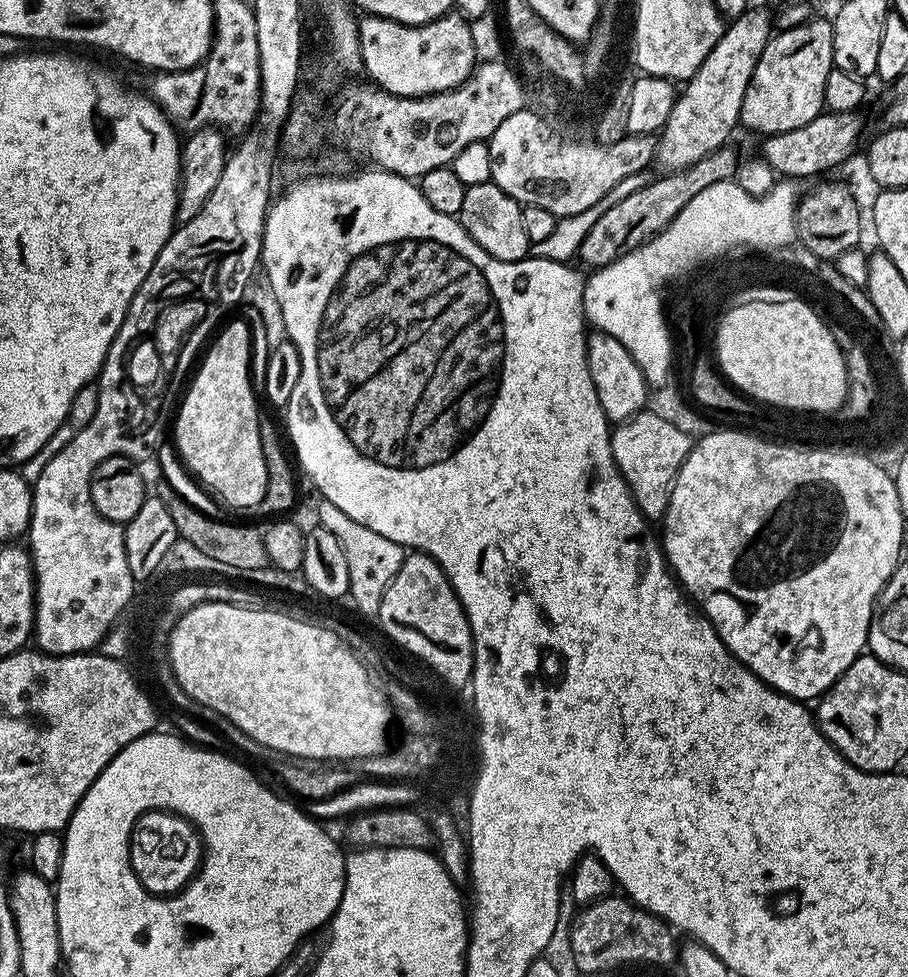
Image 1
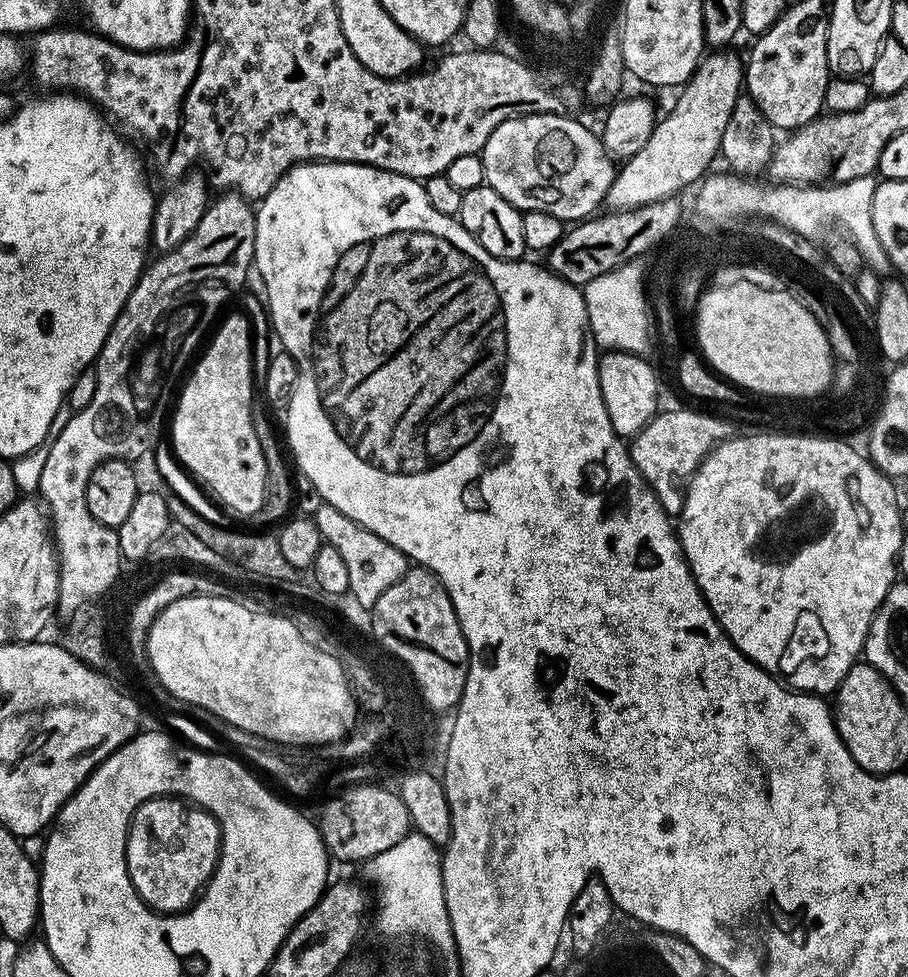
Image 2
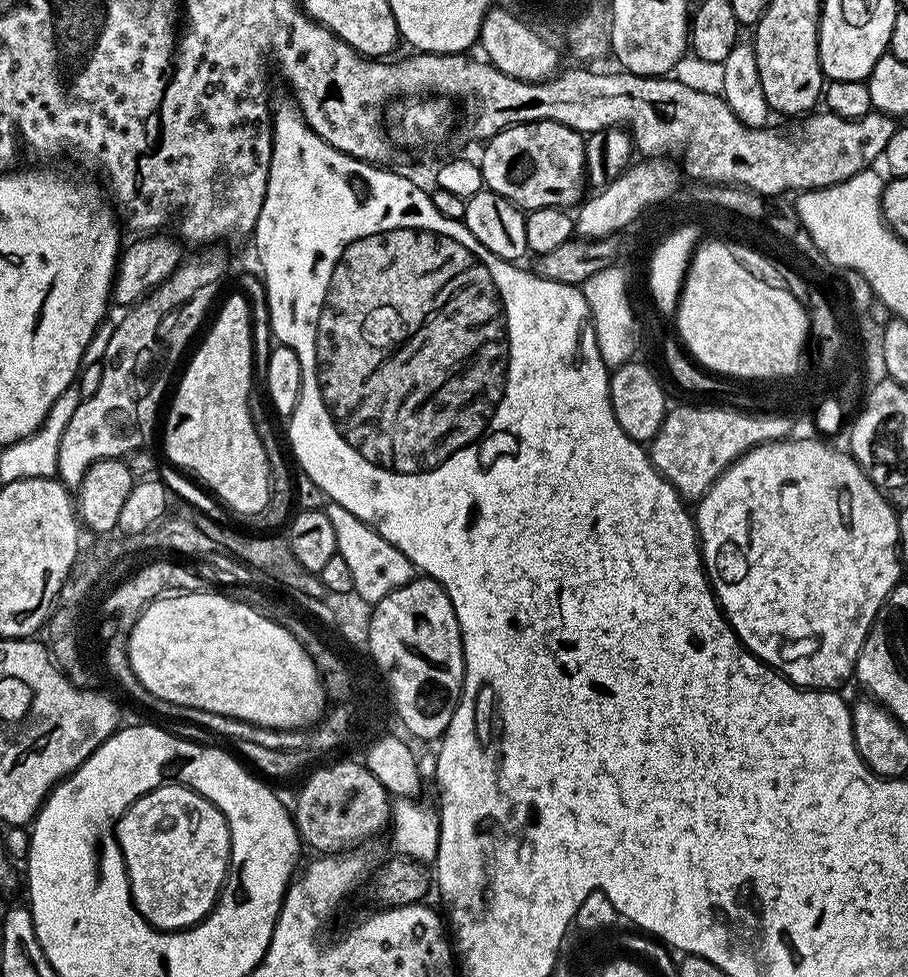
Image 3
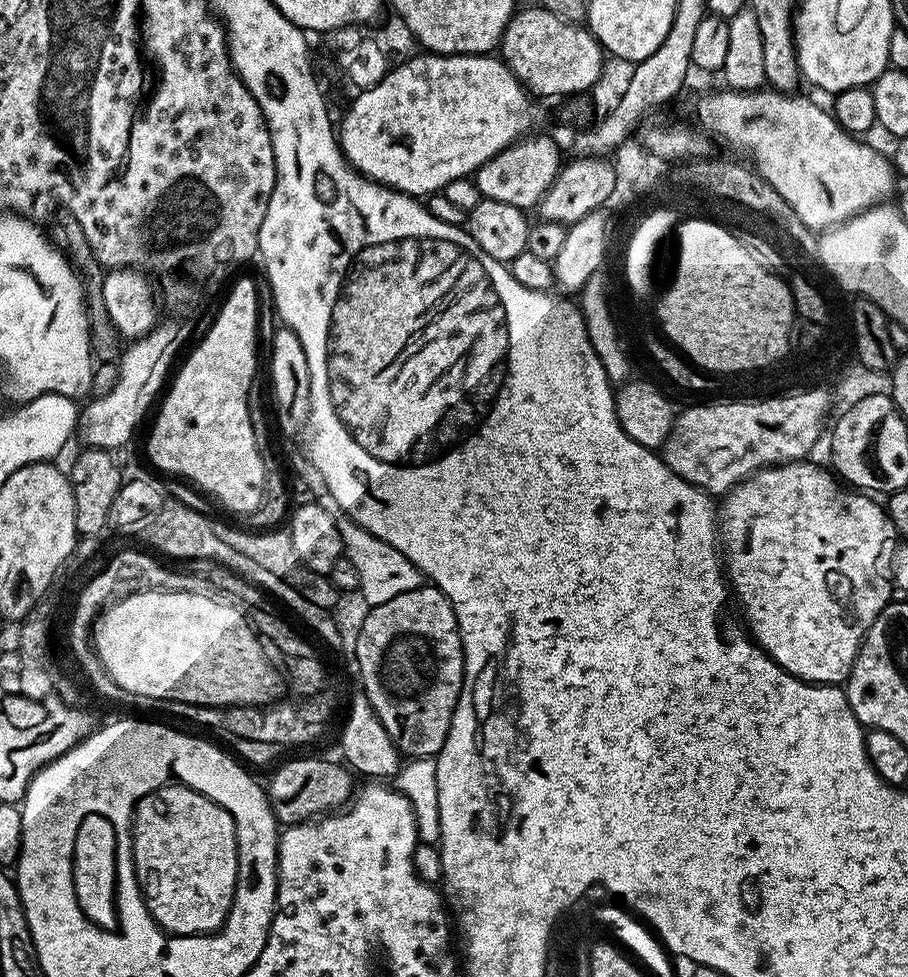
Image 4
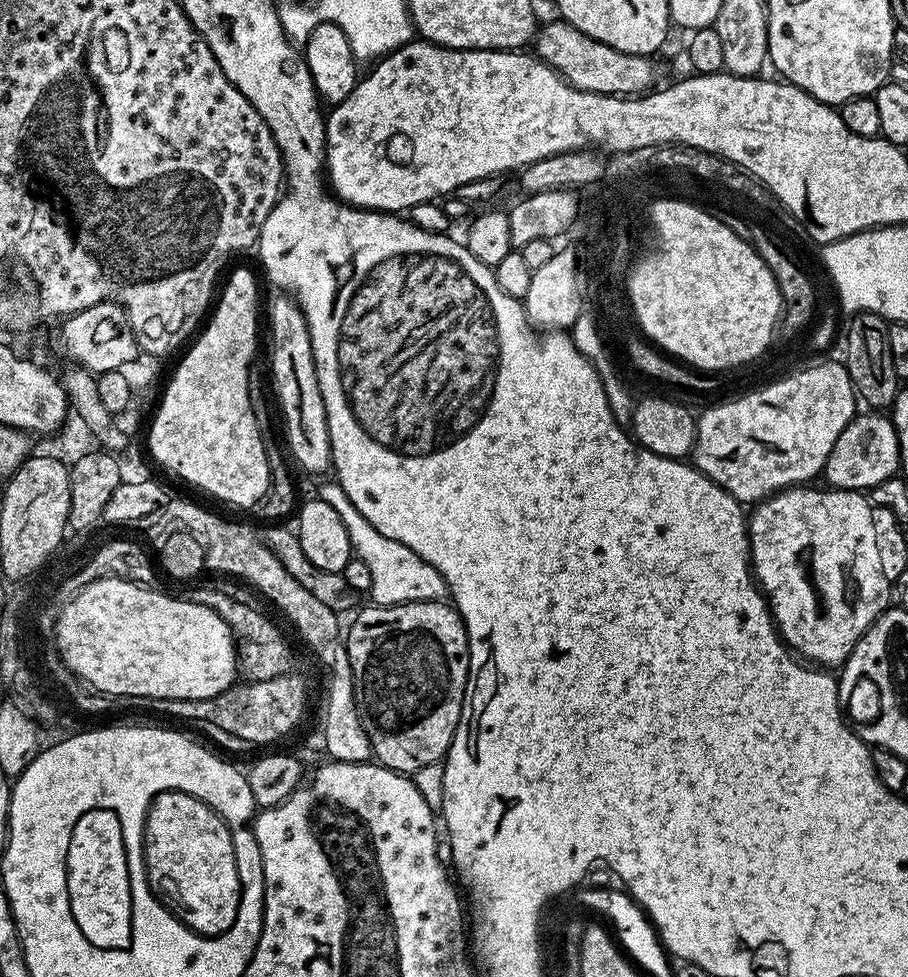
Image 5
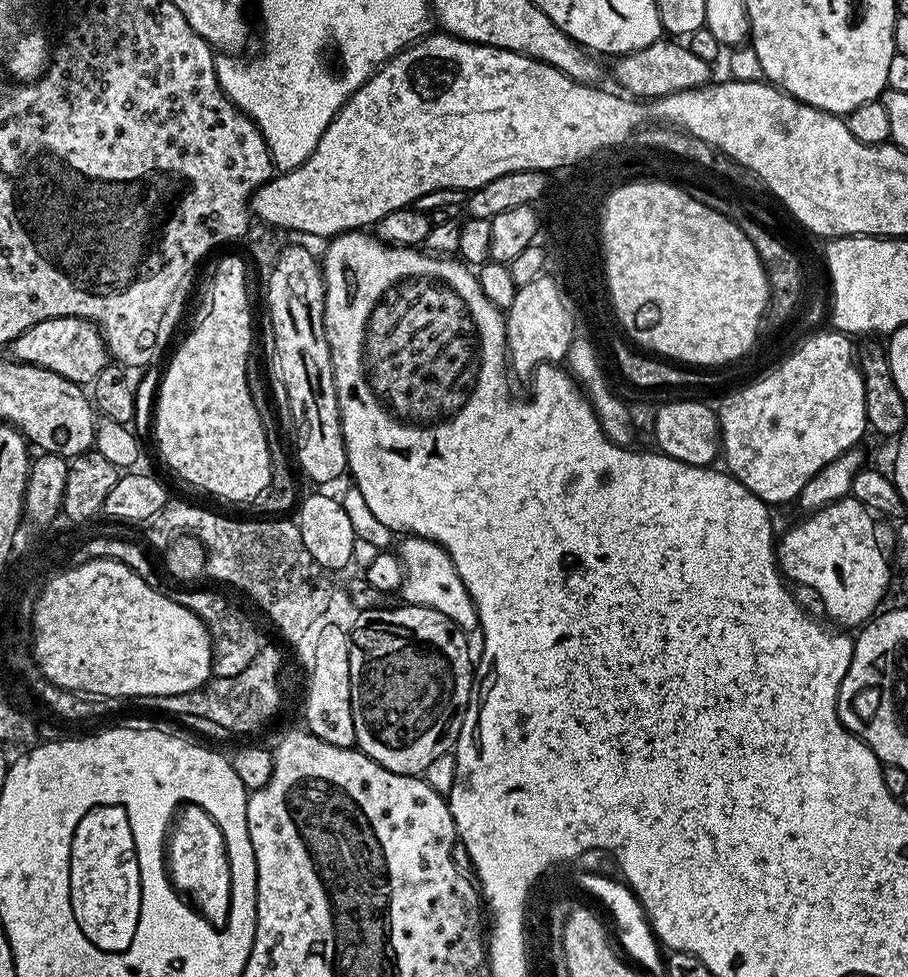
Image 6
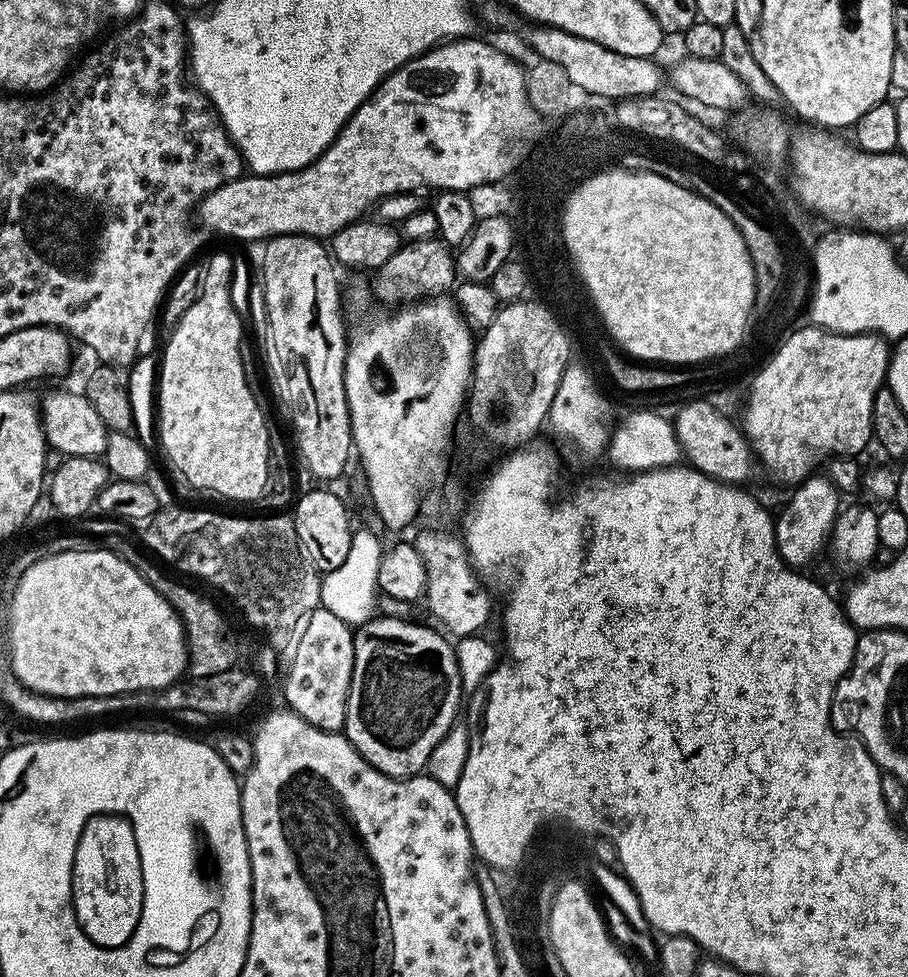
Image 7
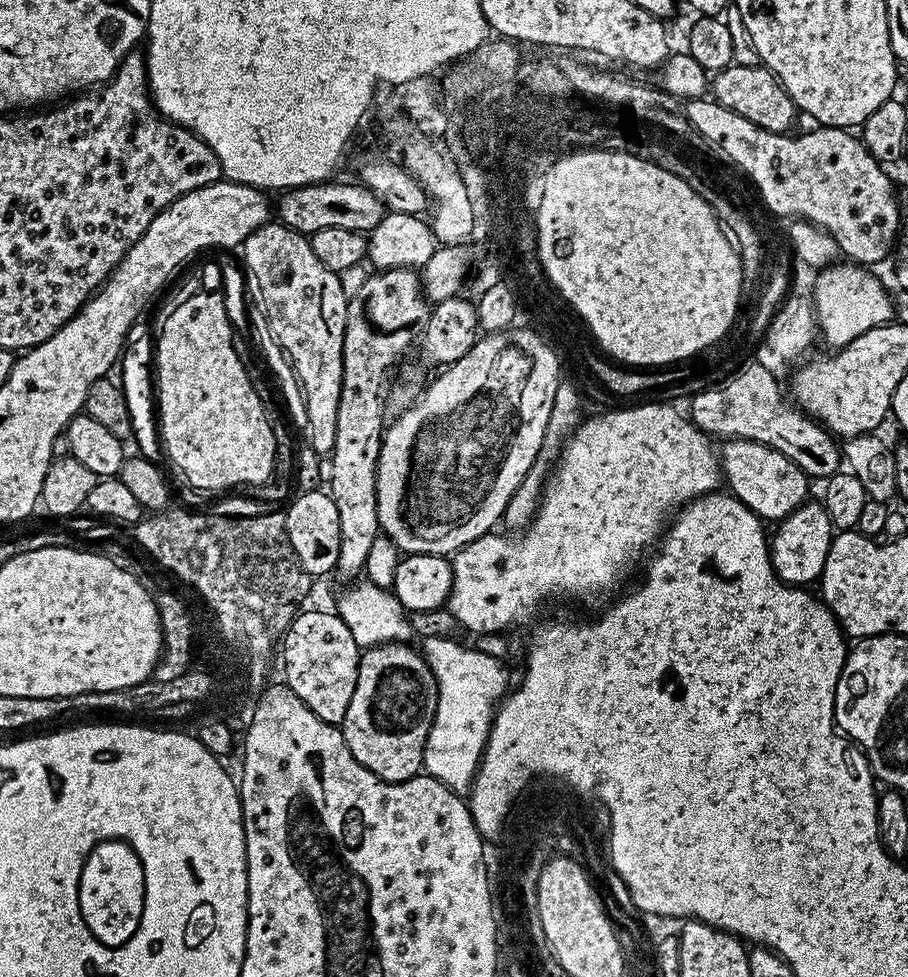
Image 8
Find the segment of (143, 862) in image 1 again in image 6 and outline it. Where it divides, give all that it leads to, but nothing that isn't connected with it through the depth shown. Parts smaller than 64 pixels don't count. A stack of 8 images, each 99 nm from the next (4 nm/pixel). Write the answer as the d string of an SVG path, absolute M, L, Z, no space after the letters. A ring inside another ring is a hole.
M185 805L175 817L166 842L166 867L169 880L201 916L216 927L224 927L232 901L229 858L225 840L217 823L201 807Z

